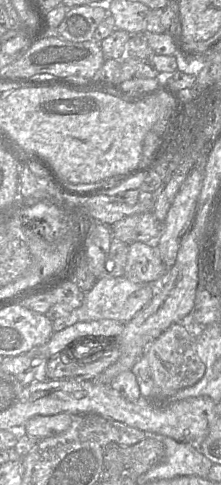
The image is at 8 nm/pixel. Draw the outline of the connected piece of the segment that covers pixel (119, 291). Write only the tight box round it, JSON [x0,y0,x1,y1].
[55,276,155,330]

